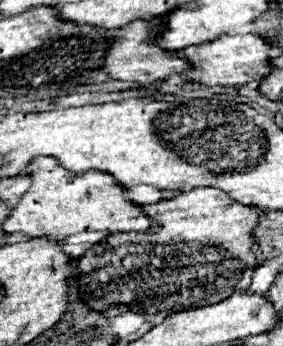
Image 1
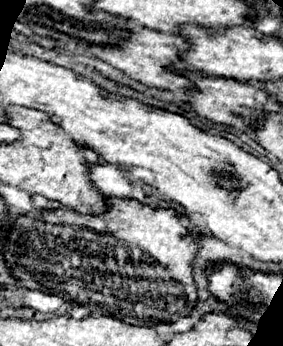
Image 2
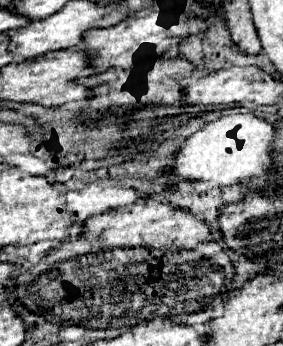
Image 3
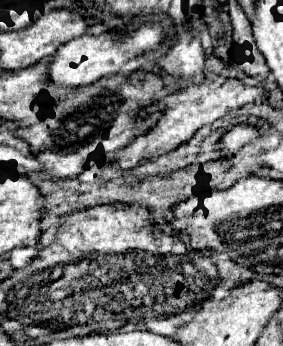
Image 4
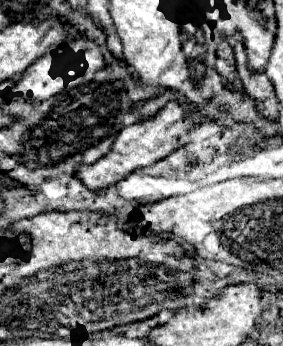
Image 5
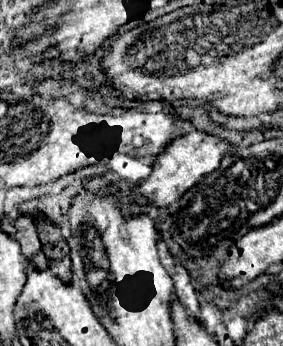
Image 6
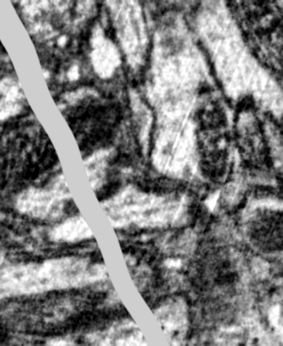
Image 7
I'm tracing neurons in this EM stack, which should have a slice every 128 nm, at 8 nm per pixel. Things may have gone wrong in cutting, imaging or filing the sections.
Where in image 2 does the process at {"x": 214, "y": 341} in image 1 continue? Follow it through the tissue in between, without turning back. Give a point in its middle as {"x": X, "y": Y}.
{"x": 35, "y": 345}

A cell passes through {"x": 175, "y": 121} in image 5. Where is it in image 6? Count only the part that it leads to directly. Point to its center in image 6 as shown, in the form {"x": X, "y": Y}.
{"x": 190, "y": 157}

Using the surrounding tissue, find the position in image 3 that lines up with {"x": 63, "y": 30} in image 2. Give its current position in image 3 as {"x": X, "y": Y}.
{"x": 10, "y": 77}

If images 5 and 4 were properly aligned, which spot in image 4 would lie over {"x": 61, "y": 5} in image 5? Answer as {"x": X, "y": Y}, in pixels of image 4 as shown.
{"x": 61, "y": 5}

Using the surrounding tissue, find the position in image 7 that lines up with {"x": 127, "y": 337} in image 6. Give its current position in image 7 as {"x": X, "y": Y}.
{"x": 183, "y": 9}

